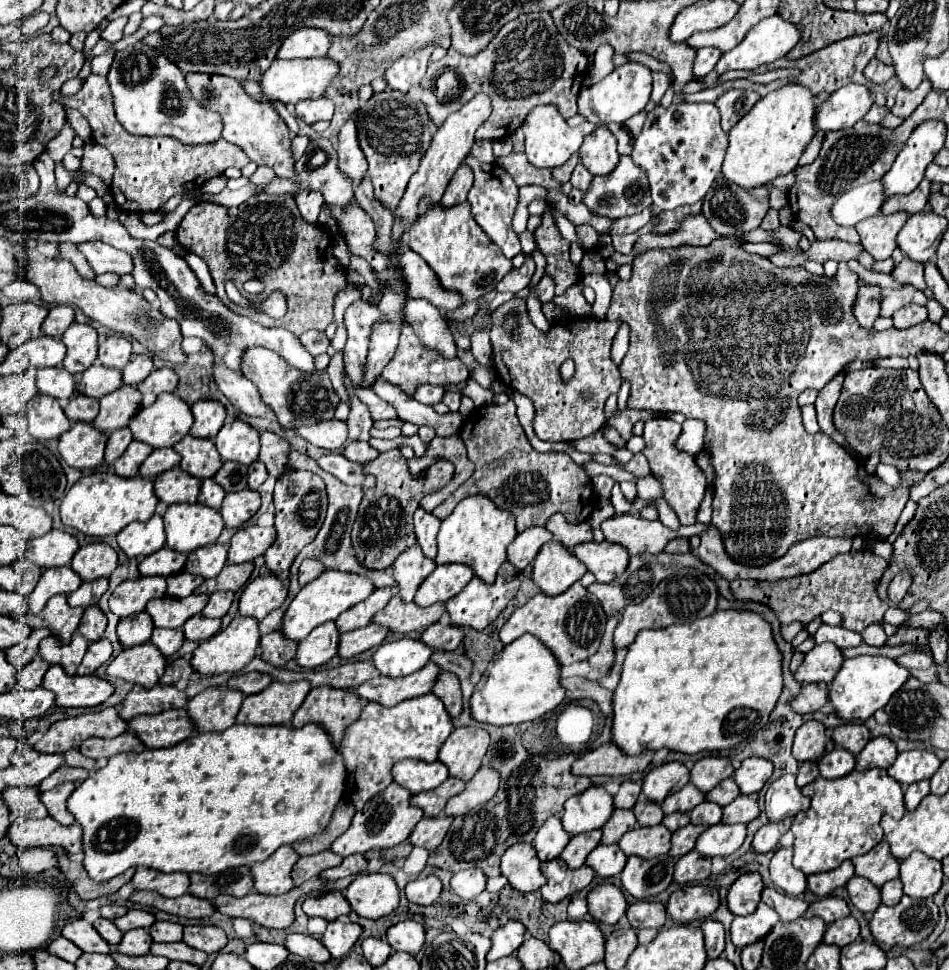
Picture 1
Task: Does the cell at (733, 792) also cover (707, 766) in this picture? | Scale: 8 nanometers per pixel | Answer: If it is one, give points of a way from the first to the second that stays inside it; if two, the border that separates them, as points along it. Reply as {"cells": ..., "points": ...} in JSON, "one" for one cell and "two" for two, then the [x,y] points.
{"cells":"two","points":[[705,794],[708,794],[712,789],[714,789],[714,787],[717,787],[718,783],[721,783],[724,779],[733,776]]}

